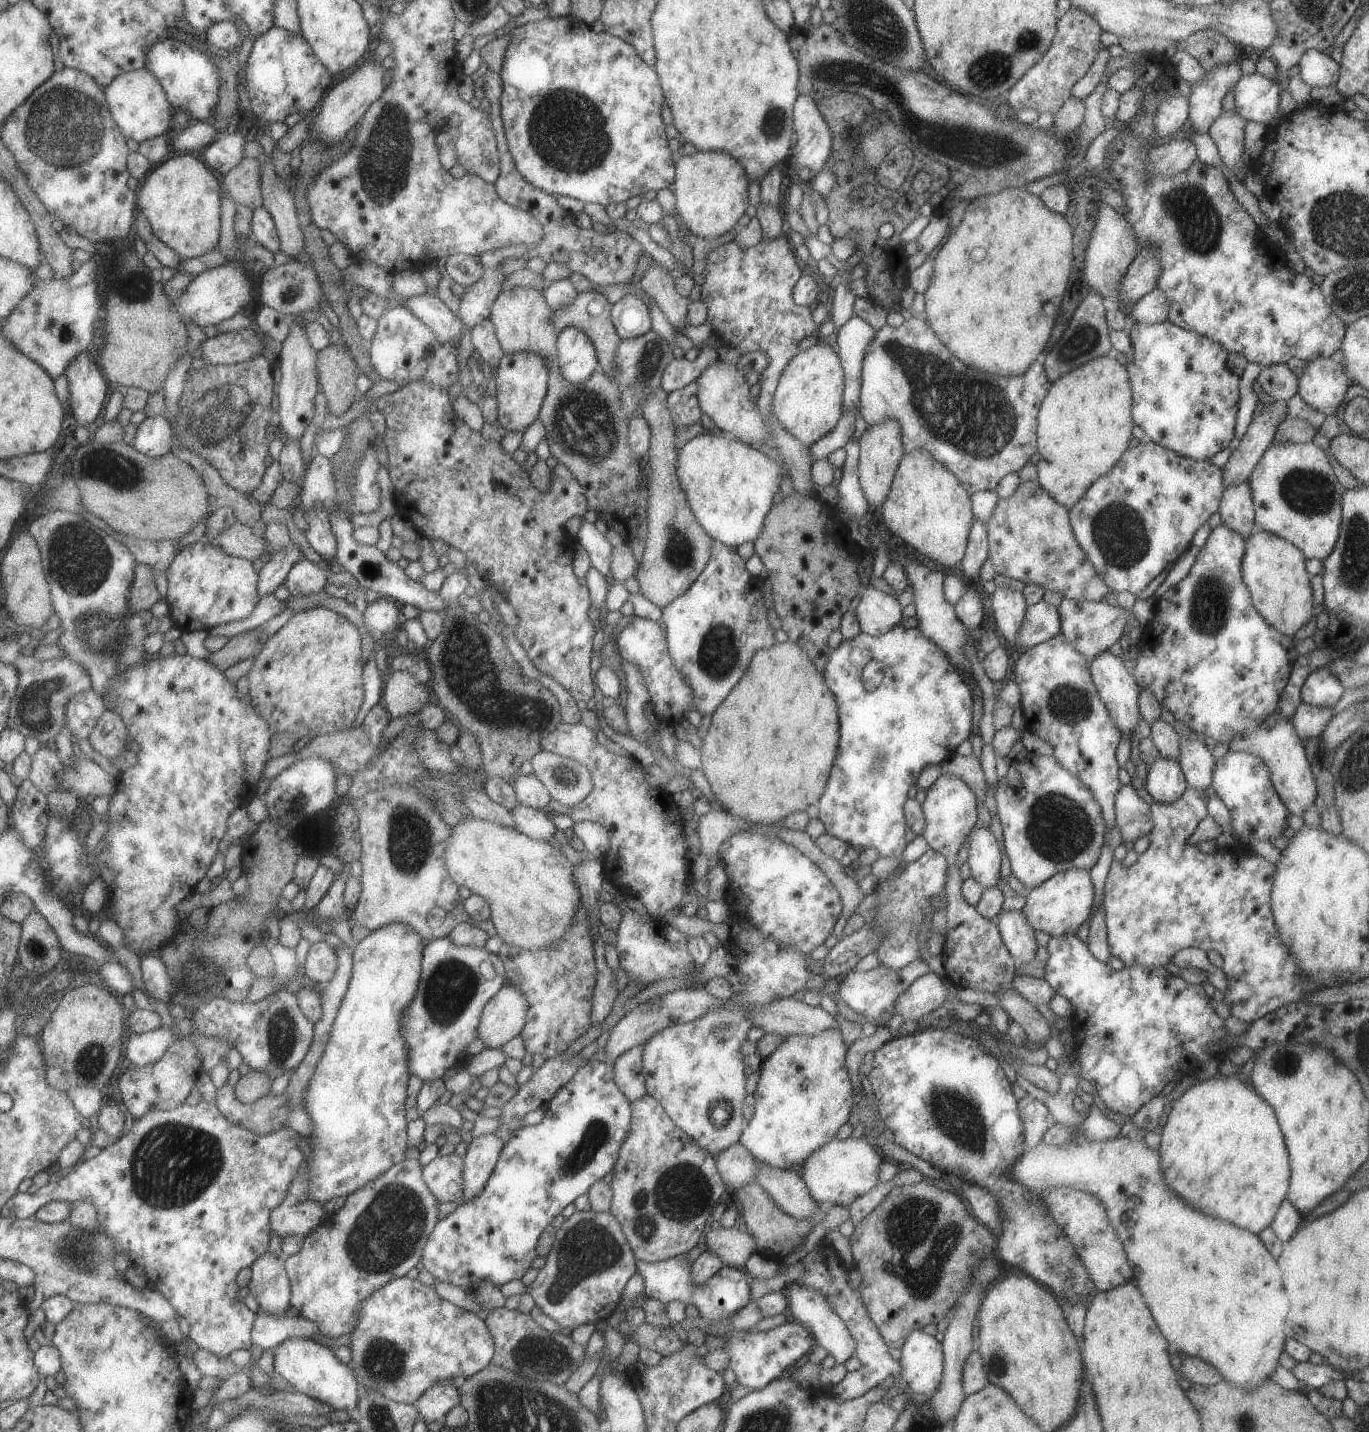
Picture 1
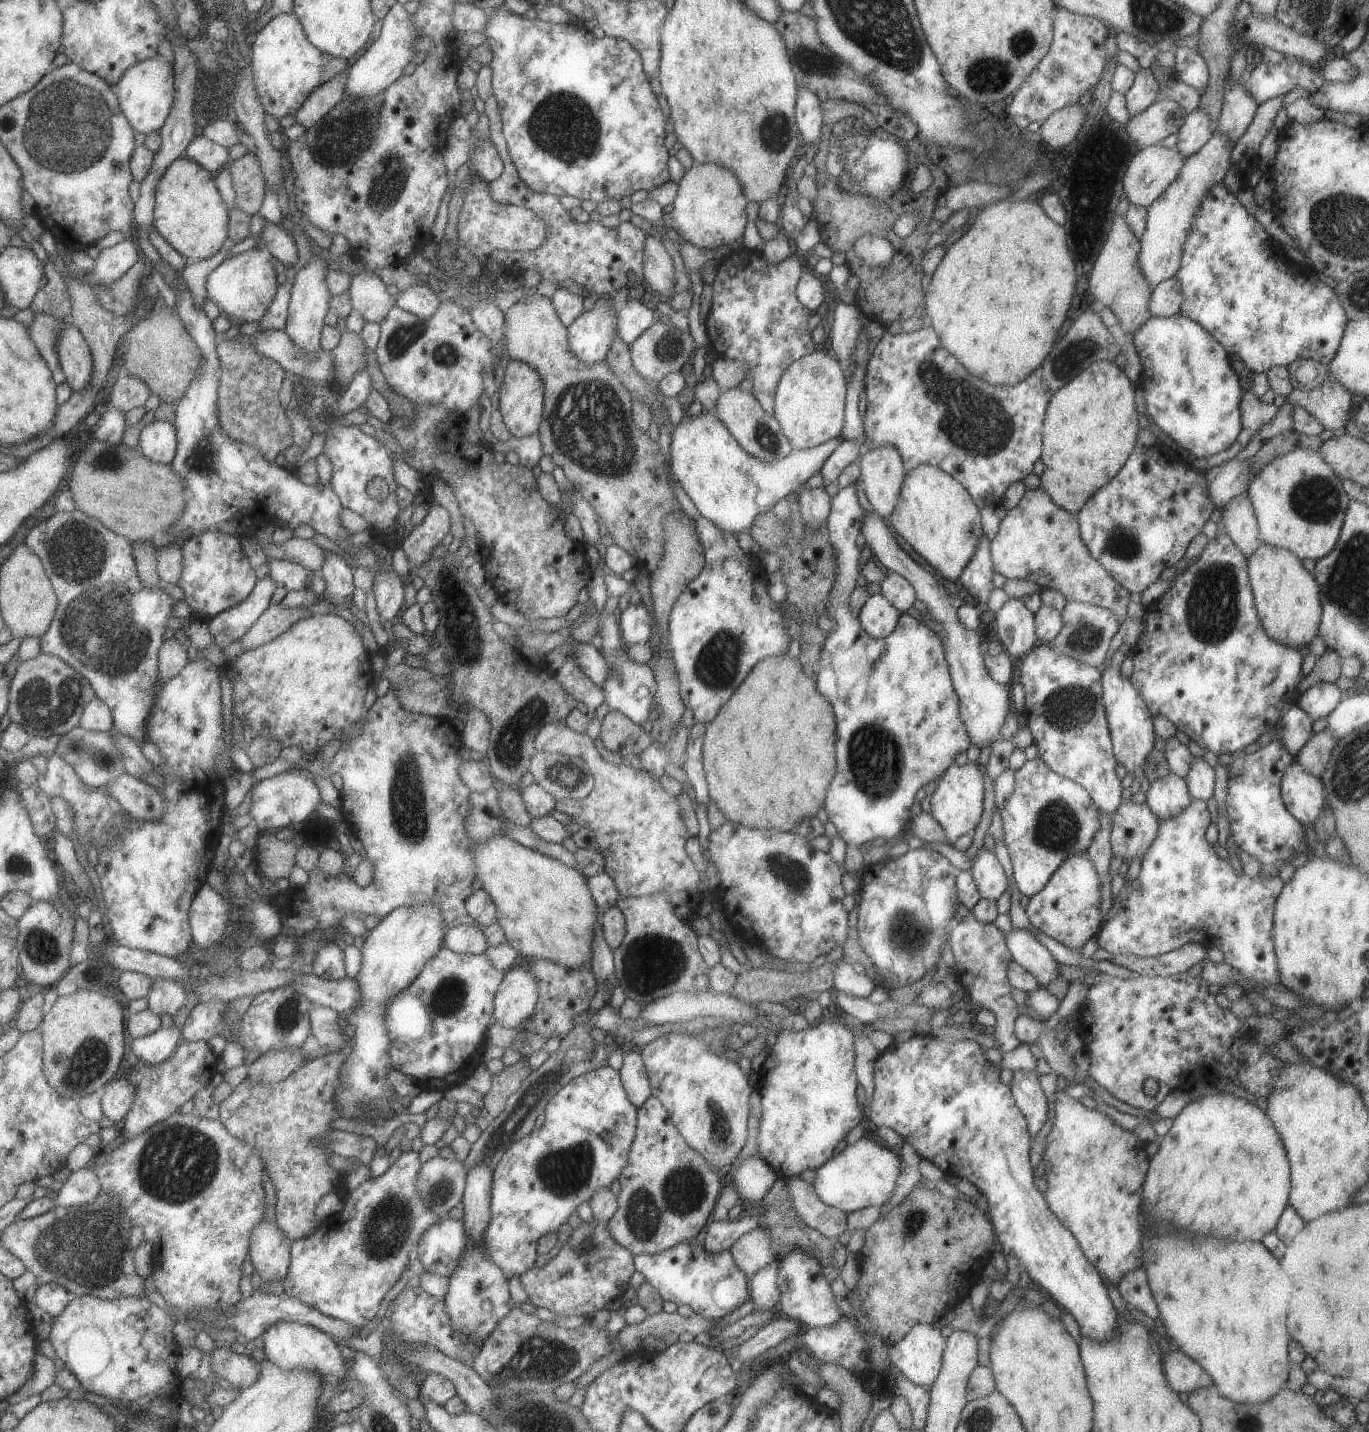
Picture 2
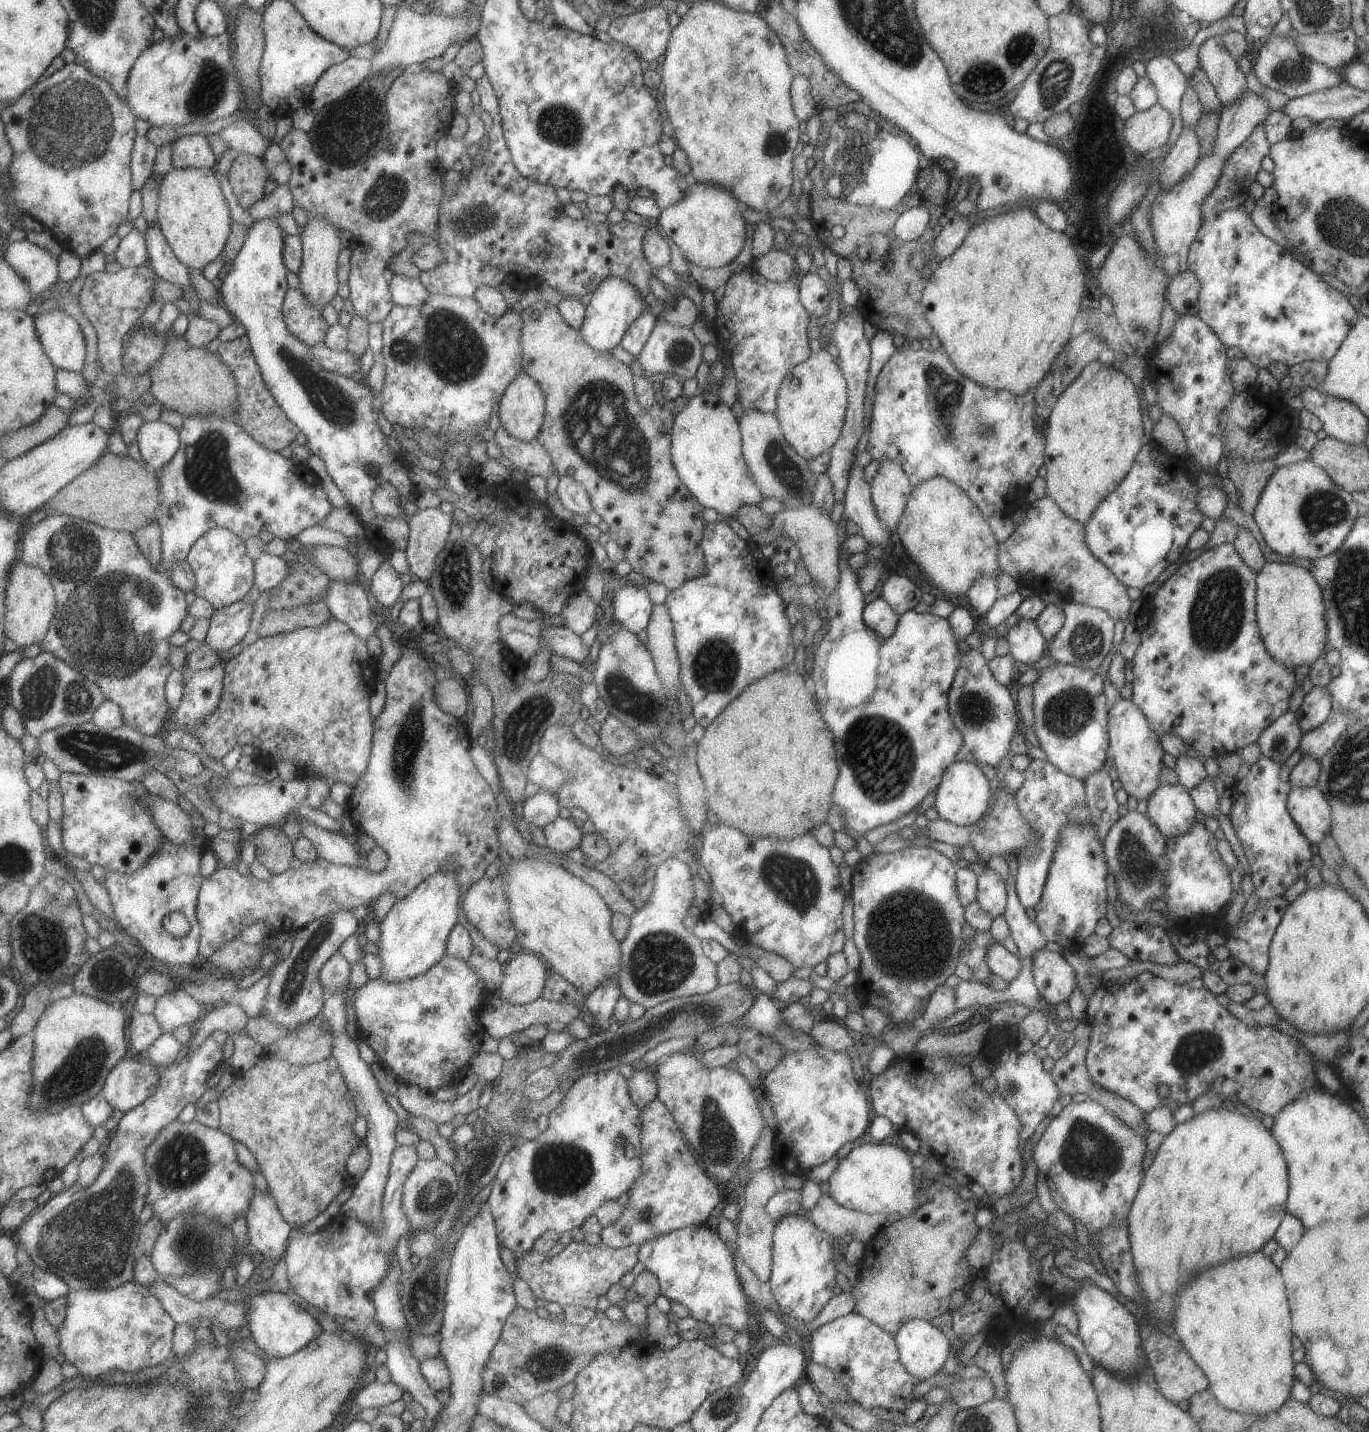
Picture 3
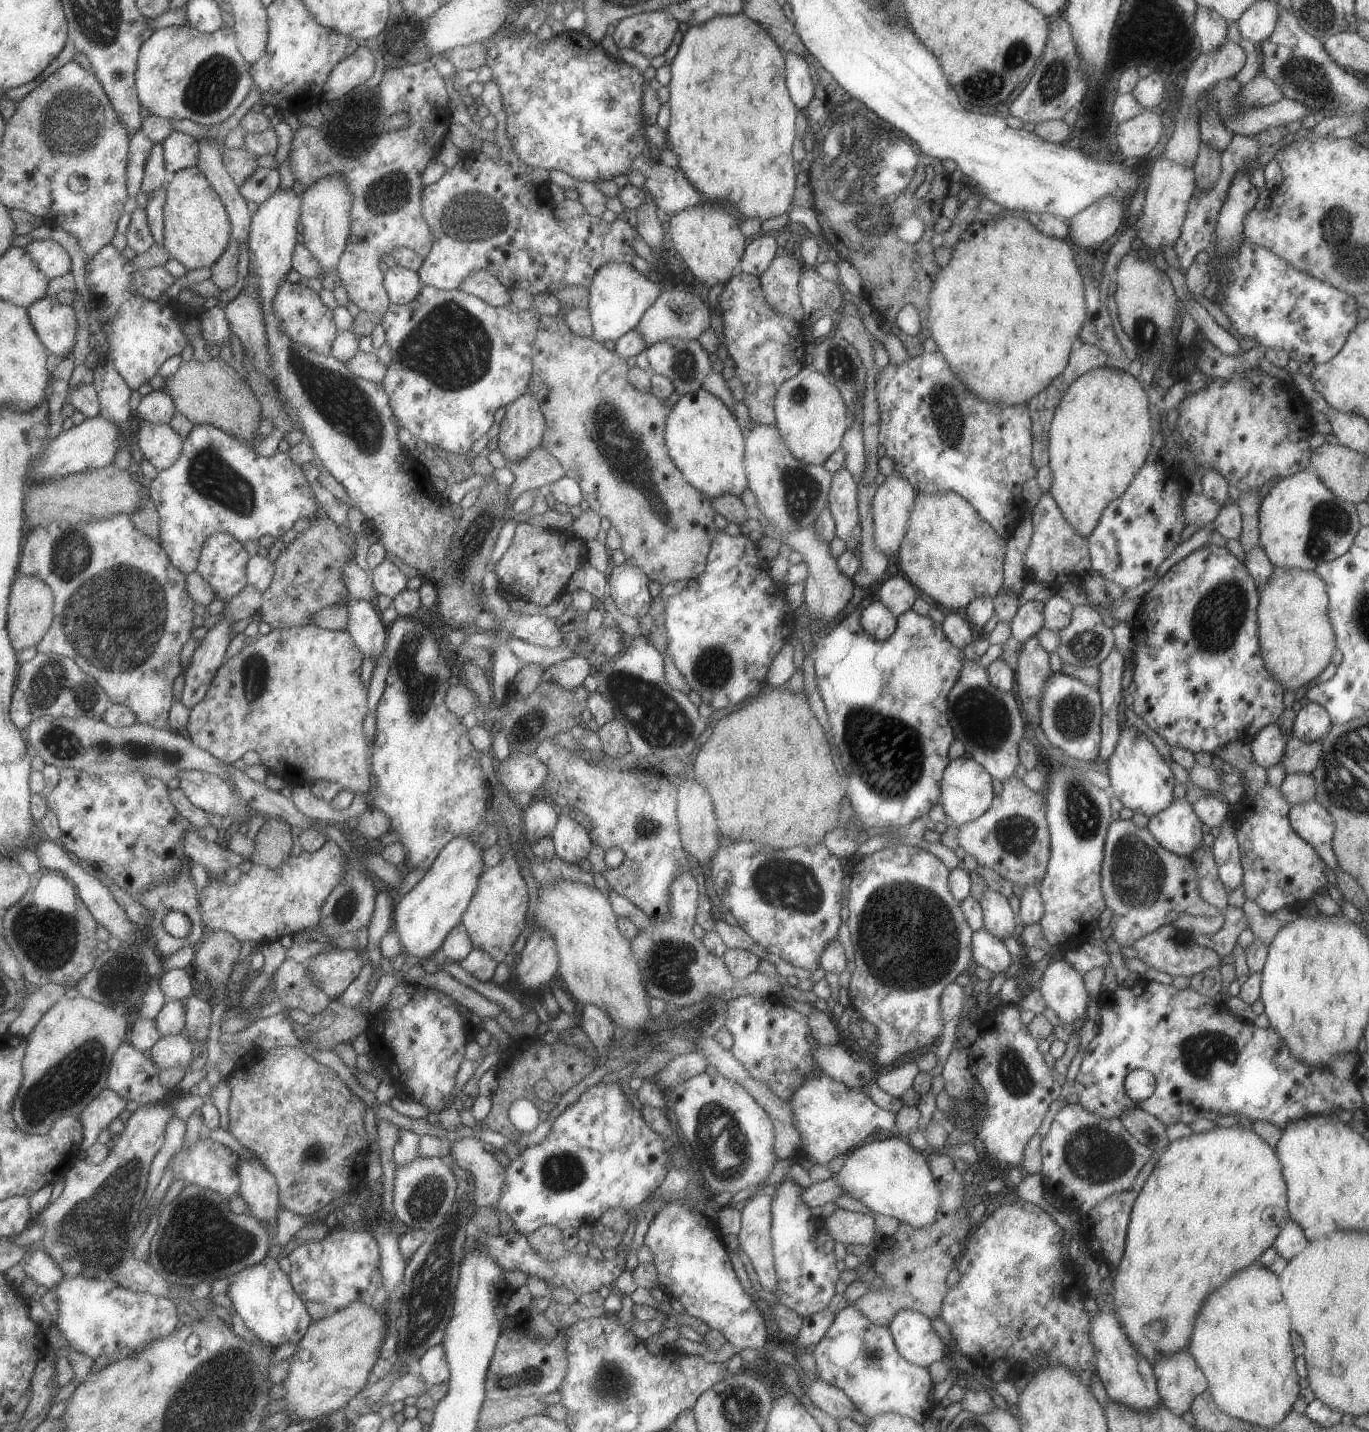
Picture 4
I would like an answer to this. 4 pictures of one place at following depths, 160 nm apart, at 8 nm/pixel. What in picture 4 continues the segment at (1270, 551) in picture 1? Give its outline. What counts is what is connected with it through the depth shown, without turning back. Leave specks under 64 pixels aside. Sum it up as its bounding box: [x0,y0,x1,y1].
[1256,567,1336,691]

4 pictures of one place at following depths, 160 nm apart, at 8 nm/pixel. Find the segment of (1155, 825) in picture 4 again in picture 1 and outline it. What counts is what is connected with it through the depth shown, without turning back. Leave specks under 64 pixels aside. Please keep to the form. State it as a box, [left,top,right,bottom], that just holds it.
[1144,756,1188,803]

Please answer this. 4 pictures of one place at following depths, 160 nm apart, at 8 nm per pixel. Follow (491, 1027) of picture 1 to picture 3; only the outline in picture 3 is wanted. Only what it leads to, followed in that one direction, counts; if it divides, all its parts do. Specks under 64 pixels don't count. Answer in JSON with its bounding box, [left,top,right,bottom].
[498,950,549,1006]

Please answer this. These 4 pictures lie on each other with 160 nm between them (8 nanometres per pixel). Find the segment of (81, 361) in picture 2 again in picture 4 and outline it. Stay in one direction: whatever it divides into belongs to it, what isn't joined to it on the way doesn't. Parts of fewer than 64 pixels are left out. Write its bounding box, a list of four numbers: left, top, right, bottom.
[28,296,77,359]

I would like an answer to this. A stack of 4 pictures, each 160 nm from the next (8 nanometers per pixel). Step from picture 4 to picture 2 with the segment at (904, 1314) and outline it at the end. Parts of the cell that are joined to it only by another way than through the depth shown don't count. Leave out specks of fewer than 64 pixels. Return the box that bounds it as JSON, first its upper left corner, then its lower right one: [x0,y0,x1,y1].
[887,1323,945,1386]

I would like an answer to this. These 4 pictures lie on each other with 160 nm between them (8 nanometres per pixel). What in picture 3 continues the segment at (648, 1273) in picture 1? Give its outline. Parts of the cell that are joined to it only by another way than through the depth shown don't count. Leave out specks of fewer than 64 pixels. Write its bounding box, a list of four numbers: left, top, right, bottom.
[637,1224,751,1333]

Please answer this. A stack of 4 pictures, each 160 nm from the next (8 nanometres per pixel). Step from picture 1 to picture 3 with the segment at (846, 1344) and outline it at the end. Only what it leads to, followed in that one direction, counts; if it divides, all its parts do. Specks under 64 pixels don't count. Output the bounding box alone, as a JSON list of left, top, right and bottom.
[768,1212,834,1322]

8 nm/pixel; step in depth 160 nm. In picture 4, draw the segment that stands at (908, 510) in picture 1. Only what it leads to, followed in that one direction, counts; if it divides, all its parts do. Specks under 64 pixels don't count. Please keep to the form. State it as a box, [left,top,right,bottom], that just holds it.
[895,491,1006,612]

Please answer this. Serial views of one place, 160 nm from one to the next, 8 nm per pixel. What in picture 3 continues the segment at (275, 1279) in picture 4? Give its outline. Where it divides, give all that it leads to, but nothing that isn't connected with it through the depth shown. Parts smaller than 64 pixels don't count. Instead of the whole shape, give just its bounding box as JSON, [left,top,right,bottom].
[244,1292,323,1359]

